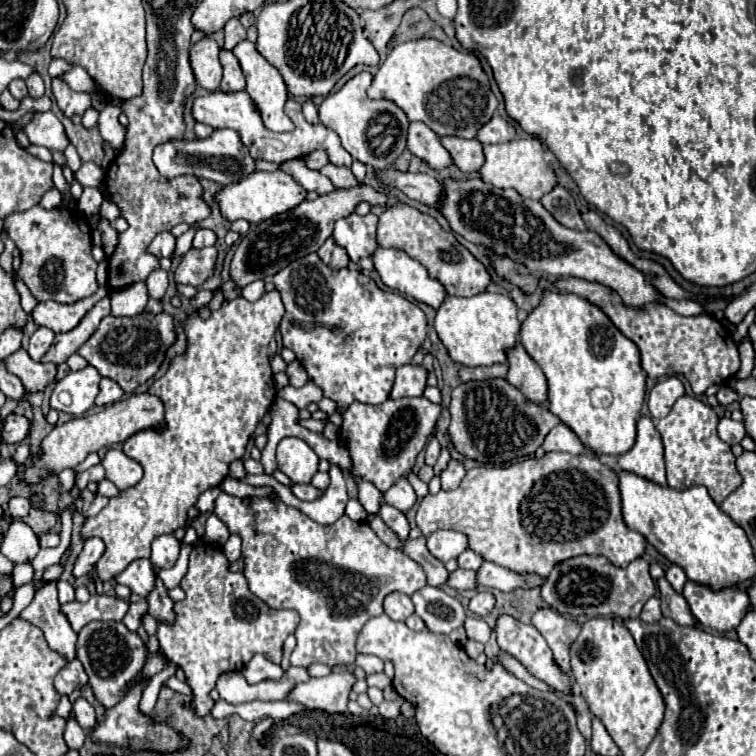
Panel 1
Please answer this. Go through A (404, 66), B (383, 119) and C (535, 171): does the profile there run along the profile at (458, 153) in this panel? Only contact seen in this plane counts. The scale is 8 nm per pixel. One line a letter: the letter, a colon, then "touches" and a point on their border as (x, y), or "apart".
A: touches (458, 136)
B: apart
C: touches (483, 157)

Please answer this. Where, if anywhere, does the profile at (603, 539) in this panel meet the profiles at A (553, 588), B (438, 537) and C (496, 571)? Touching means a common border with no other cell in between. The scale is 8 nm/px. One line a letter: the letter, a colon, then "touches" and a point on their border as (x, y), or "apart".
A: touches (596, 555)
B: touches (455, 530)
C: touches (511, 570)

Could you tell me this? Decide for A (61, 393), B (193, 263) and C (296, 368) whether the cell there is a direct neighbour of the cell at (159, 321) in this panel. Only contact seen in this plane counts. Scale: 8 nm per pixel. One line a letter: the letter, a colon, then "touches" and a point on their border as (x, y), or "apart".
A: touches (95, 369)
B: apart
C: apart

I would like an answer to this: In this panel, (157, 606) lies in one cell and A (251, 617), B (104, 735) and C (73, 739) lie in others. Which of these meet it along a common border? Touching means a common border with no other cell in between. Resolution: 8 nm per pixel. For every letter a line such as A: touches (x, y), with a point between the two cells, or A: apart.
A: touches (173, 618)
B: touches (152, 617)
C: apart

